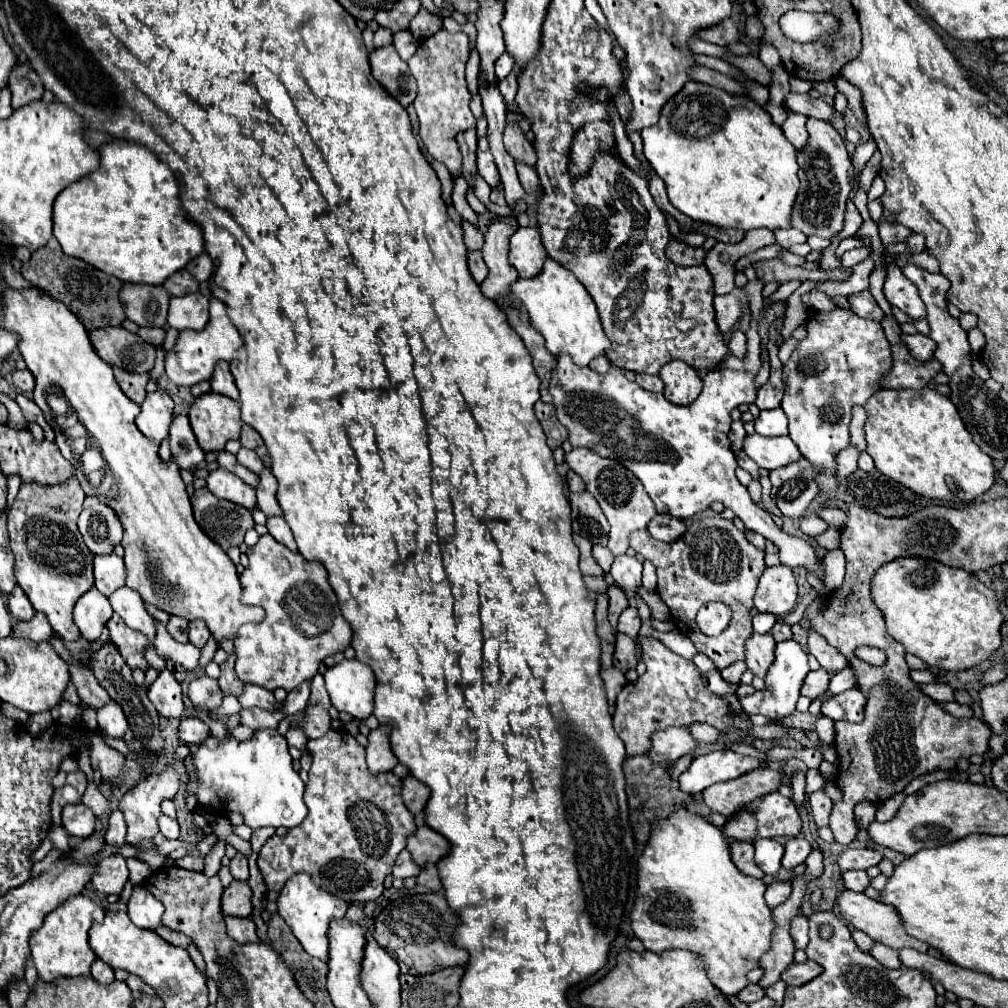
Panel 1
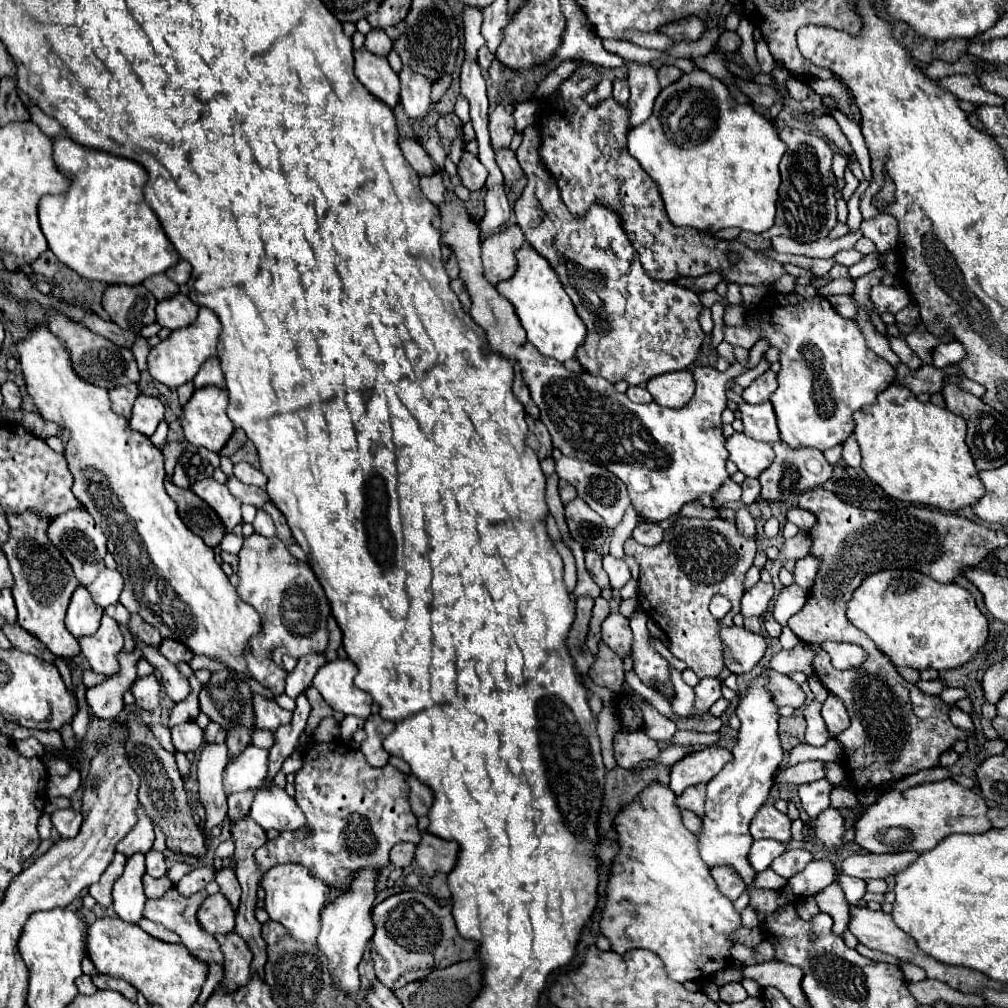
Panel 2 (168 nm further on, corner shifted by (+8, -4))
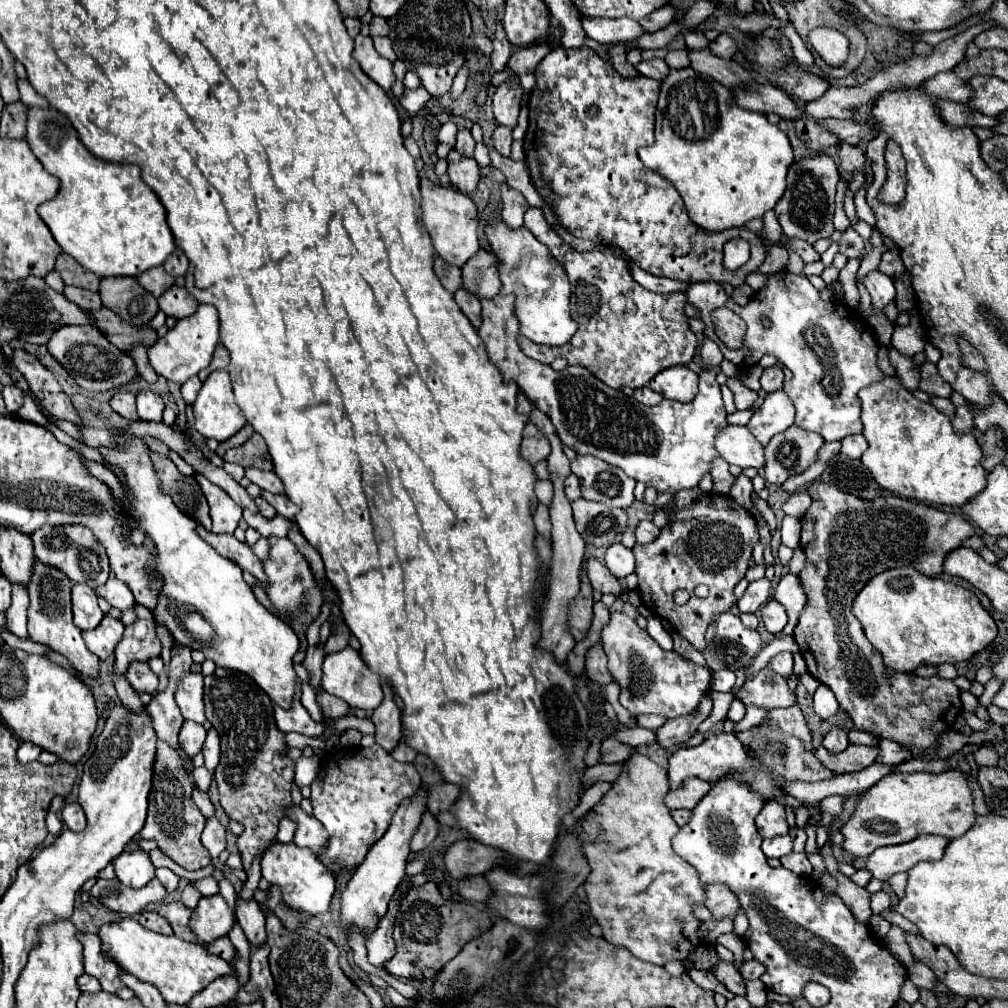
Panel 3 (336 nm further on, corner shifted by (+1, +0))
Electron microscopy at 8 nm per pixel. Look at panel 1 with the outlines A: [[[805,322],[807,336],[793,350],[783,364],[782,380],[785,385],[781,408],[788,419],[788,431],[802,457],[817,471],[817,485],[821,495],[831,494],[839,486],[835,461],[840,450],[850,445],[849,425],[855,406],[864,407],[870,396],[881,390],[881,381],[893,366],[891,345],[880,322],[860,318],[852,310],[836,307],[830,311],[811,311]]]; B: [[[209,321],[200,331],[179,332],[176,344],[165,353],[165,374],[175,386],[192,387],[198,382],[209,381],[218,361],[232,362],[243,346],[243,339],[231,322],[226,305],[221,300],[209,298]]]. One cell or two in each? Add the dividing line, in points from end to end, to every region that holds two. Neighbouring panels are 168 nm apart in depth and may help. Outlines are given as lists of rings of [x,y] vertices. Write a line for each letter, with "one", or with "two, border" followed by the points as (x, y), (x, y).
A: one
B: one

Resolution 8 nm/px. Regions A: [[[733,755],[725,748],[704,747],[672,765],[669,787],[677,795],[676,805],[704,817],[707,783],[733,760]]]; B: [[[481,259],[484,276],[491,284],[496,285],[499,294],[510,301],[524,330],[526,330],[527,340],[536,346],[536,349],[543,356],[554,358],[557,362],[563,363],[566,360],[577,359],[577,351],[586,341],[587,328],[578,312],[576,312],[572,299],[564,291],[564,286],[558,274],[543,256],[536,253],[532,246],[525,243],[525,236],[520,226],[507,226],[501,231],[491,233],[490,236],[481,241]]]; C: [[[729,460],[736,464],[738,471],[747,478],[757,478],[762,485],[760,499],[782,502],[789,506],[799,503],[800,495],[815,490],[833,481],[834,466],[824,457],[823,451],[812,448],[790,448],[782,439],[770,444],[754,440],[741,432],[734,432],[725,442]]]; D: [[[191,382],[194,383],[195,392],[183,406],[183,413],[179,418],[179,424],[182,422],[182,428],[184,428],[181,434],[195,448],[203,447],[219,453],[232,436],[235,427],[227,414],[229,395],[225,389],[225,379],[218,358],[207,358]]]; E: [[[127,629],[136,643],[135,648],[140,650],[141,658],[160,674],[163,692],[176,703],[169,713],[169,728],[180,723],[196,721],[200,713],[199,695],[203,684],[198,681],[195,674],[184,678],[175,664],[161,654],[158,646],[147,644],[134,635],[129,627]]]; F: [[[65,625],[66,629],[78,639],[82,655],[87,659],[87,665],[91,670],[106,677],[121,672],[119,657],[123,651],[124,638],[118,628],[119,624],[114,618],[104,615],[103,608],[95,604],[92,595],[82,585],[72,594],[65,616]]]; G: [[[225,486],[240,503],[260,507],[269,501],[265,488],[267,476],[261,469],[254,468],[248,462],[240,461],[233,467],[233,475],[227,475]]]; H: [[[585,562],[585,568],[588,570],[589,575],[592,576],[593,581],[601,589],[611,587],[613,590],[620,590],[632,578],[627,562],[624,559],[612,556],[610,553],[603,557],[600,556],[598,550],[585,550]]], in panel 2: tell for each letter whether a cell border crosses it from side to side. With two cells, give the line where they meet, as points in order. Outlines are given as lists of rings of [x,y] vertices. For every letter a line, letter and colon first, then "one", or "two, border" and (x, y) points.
A: two, border (706, 785), (702, 782), (690, 785), (677, 796)
B: two, border (525, 243), (515, 253), (517, 260), (515, 272), (509, 278), (500, 281), (496, 285)
C: two, border (773, 444), (774, 457), (757, 478)
D: two, border (195, 389), (202, 388), (205, 385), (215, 385), (218, 388), (224, 389)
E: two, border (187, 679), (189, 683), (187, 696), (176, 703)
F: two, border (103, 614), (95, 632), (78, 639)
G: two, border (233, 475), (245, 483), (250, 483), (264, 489)
H: two, border (603, 557), (602, 567), (608, 577), (609, 586)

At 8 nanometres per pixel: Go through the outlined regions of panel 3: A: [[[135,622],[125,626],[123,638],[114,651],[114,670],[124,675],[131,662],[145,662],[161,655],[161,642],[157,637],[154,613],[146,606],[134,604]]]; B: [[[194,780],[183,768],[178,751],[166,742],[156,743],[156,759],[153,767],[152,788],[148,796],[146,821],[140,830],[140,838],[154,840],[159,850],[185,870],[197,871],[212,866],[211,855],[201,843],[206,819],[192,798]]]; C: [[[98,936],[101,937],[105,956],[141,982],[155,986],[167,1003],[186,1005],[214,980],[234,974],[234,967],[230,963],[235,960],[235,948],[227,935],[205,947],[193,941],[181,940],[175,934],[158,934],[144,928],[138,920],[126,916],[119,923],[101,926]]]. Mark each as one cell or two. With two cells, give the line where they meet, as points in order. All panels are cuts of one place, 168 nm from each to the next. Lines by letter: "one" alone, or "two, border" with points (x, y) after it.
A: one
B: one
C: two, border (207, 947), (209, 951), (222, 957), (229, 963)

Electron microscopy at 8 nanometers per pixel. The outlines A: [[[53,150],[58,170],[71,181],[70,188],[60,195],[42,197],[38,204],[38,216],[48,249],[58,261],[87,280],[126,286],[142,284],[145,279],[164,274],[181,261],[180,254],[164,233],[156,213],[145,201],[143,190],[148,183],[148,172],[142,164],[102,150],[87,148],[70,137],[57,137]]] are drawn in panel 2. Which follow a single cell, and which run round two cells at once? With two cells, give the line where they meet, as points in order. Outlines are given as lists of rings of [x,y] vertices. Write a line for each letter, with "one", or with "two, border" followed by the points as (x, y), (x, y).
A: one

